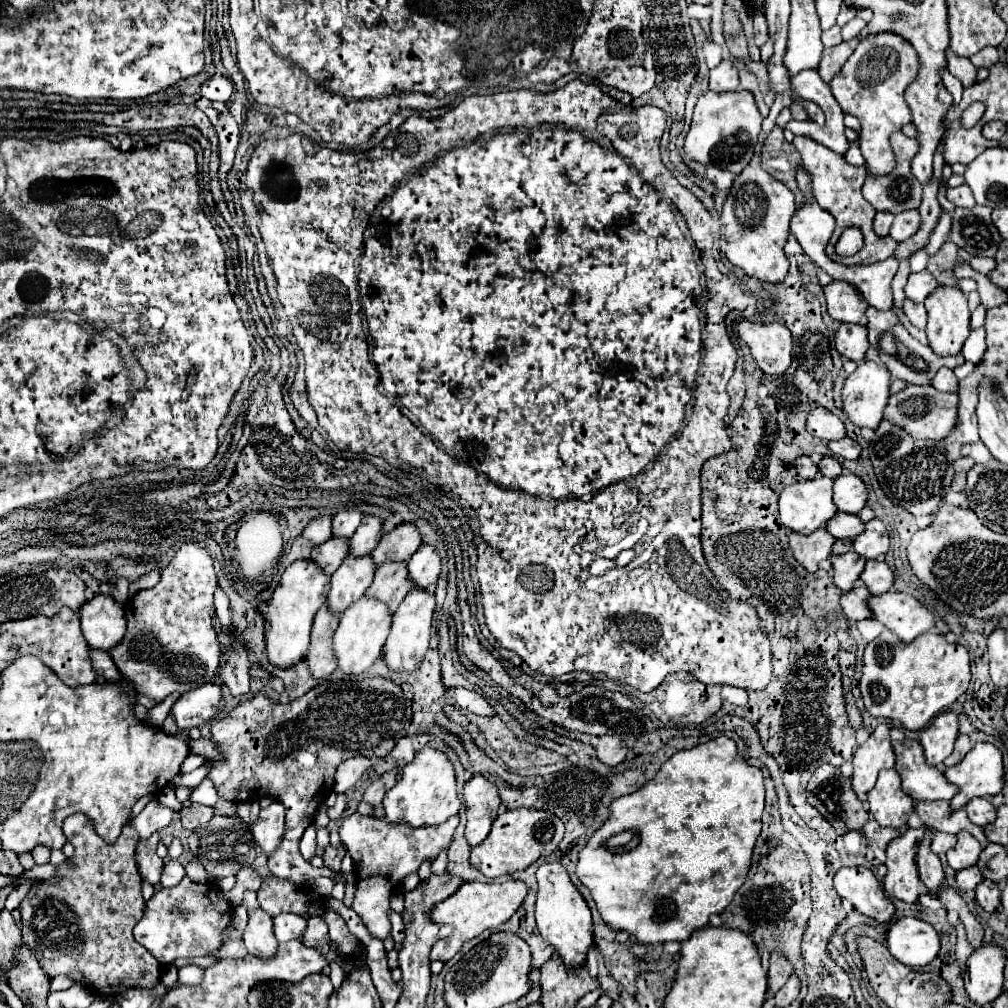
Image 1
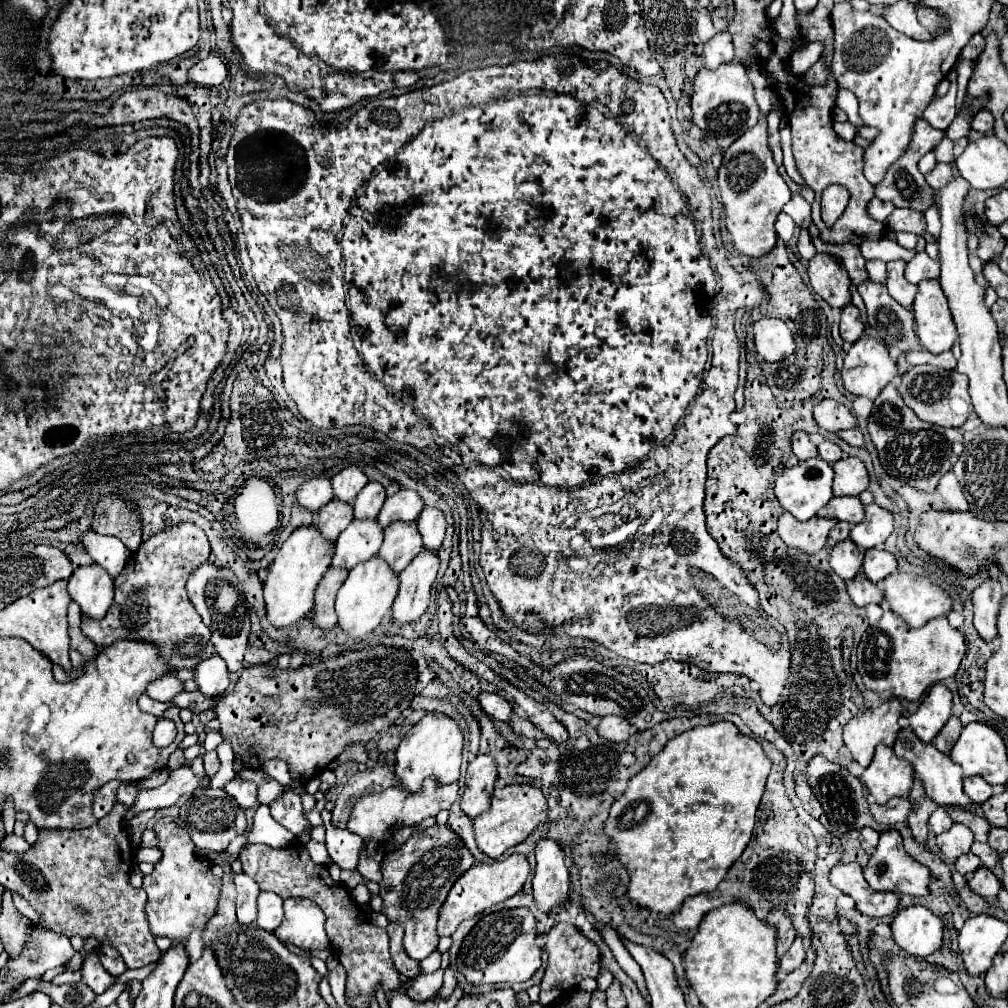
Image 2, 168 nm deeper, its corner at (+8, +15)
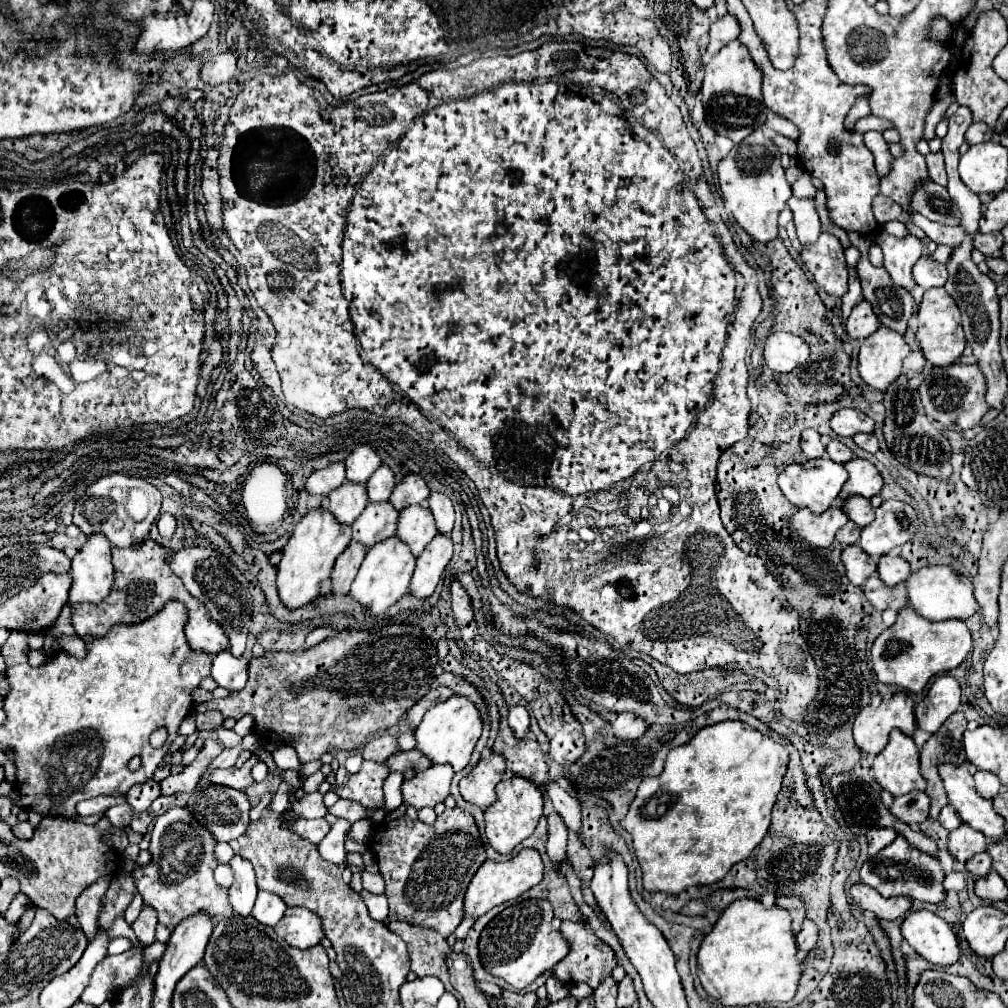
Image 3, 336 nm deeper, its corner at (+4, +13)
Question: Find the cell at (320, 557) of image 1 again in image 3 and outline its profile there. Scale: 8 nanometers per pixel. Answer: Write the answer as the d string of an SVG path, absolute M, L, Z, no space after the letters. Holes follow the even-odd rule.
M345 482L335 494L329 494L329 512L341 522L351 524L359 518L359 514L367 506L367 490L365 486L355 486L353 482Z

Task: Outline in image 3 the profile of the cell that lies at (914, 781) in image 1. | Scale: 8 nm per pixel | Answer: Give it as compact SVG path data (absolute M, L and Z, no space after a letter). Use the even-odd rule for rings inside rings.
M939 764L937 770L945 784L947 800L955 808L961 822L983 832L991 840L1003 840L1007 832L1005 820L993 810L991 800L985 800L979 794L975 794L973 776L967 770L967 766Z

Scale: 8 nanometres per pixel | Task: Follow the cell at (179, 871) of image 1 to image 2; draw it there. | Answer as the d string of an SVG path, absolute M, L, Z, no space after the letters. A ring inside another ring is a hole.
M139 848L137 854L135 854L135 860L137 862L155 864L155 862L159 862L159 858L161 858L161 852L157 848Z

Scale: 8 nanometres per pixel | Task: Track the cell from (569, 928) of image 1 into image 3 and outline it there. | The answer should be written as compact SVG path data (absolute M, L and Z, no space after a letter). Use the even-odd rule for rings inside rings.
M551 812L547 820L549 820L547 854L553 866L561 866L567 860L567 828L563 826L563 822L559 822L559 816L555 812Z

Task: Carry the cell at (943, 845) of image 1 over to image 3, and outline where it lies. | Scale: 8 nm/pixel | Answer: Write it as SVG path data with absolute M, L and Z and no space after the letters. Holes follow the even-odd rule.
M945 806L945 808L941 810L939 822L941 822L941 826L943 826L945 830L955 830L955 828L961 826L961 820L957 818L957 814L955 814L955 810L953 810L951 806Z

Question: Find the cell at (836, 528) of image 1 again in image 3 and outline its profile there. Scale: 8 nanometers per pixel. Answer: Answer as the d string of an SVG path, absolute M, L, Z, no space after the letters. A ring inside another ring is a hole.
M849 496L849 498L845 498L841 510L847 514L847 518L851 522L855 522L861 528L867 526L875 518L875 508L863 496Z

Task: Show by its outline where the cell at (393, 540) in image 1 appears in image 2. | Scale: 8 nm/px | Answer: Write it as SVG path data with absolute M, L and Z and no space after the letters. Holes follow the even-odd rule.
M401 488L397 490L393 496L387 496L377 520L379 524L385 528L395 520L403 520L403 522L413 522L417 520L419 512L423 510L423 500L415 490L407 490Z

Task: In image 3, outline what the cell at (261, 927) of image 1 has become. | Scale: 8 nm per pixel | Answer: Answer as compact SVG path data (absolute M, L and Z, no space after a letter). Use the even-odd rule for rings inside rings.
M233 856L229 866L233 868L235 882L229 888L229 902L239 916L249 916L257 898L257 884L255 884L255 872L253 866L241 858Z

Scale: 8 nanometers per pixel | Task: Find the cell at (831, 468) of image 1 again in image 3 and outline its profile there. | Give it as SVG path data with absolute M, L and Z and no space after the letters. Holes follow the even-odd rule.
M831 440L827 444L827 454L837 464L845 464L845 462L849 462L853 458L853 452L843 442L839 442L839 440Z

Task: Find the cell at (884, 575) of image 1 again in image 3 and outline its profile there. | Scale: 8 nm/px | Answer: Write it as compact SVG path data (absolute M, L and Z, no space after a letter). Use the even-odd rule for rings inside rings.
M881 556L877 564L879 578L883 580L885 586L895 586L899 582L905 582L909 576L909 564L901 556Z

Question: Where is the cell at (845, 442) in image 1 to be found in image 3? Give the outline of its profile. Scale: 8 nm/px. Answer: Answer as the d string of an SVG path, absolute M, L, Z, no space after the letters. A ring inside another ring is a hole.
M855 434L853 440L855 440L855 444L859 448L863 448L863 450L867 450L871 454L875 454L879 450L879 442L877 442L877 438L873 434Z

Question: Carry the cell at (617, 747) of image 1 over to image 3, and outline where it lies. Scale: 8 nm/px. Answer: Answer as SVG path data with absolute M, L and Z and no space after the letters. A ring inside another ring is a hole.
M631 712L617 714L617 718L613 722L613 734L623 740L637 740L645 734L645 730L647 730L647 724L643 722L643 718L639 718Z

